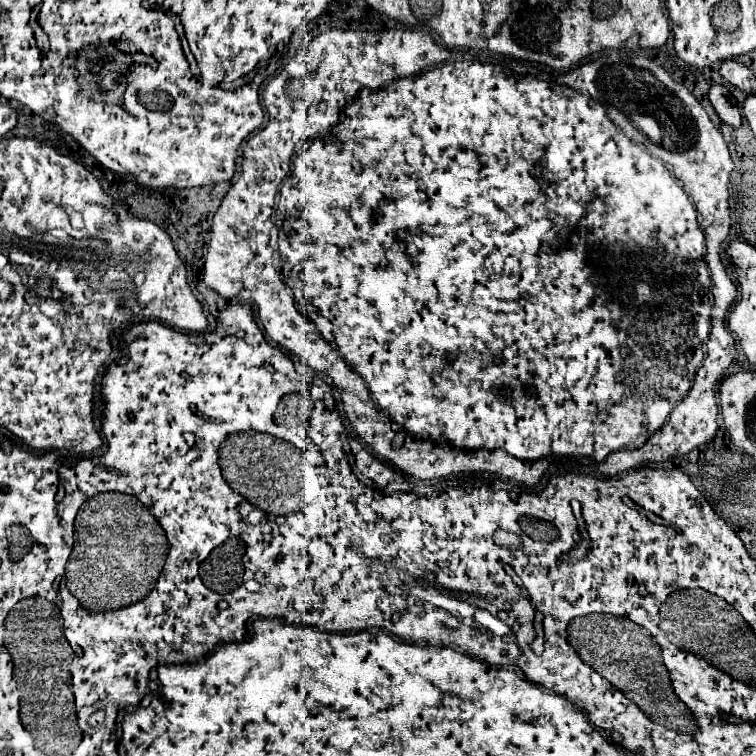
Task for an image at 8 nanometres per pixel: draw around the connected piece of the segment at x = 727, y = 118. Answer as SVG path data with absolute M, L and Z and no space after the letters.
M712 85L708 91L708 99L724 123L728 123L732 127L740 127L740 123L742 123L740 109L736 105L734 95L724 85Z

